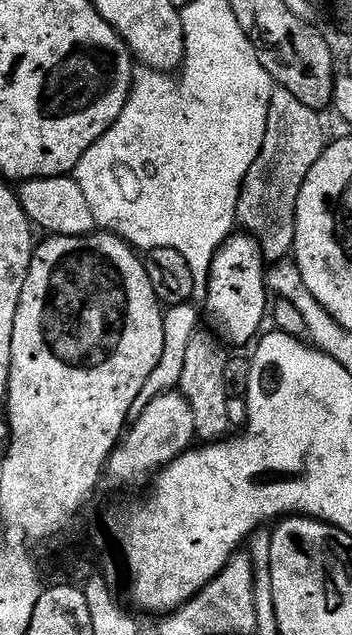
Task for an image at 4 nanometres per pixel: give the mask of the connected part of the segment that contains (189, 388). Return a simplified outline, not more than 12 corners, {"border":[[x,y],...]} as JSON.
{"border":[[208,329],[187,344],[179,390],[198,440],[230,434],[230,352]]}

